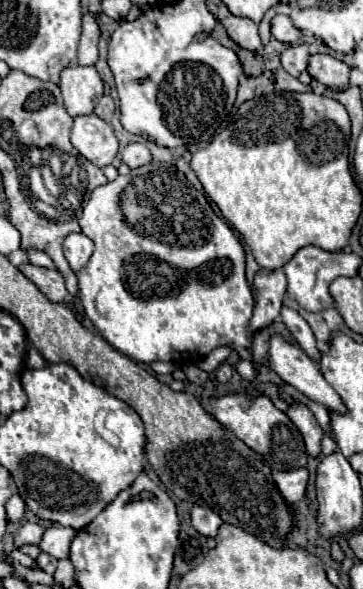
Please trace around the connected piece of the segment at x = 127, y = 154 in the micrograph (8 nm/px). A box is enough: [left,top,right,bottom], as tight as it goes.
[120,142,152,168]

